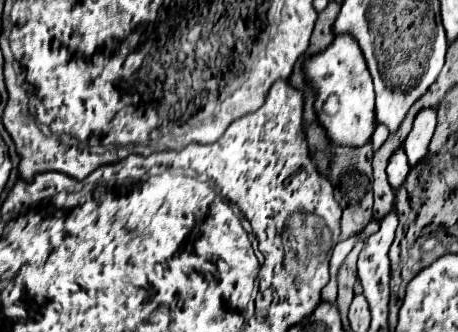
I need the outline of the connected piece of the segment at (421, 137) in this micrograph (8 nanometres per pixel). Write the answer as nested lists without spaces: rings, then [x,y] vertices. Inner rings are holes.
[[[433,108],[421,110],[417,114],[415,124],[413,124],[413,130],[411,130],[411,134],[407,136],[407,140],[403,144],[411,168],[415,168],[417,164],[421,164],[427,158],[429,142],[433,138],[435,126],[437,126],[437,112]]]

